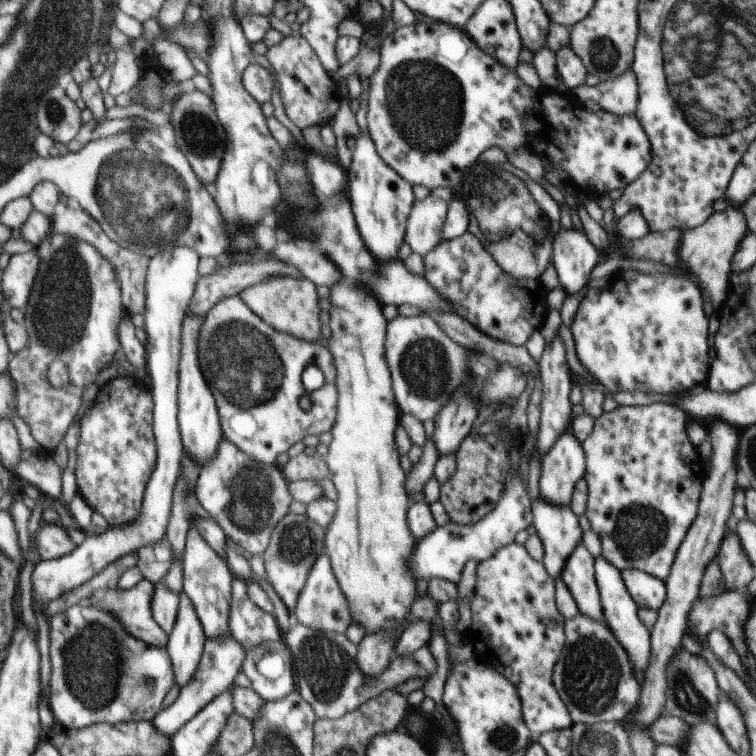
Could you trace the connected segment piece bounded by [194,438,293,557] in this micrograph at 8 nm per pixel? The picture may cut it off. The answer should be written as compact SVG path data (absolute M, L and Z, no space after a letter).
M224 438L219 442L214 460L201 466L195 497L247 557L265 553L273 528L289 513L293 496L281 470L278 464L258 462Z

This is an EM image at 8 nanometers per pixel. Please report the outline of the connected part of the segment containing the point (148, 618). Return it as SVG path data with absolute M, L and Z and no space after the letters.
M143 579L141 582L130 589L120 589L119 587L108 588L104 594L92 595L86 603L90 603L103 611L110 611L120 623L126 627L127 633L143 640L147 645L165 647L168 642L168 634L154 620L153 610L151 609L151 600L155 593L155 586L149 580Z

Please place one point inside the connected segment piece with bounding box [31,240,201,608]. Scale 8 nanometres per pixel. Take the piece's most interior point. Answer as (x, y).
(172, 276)

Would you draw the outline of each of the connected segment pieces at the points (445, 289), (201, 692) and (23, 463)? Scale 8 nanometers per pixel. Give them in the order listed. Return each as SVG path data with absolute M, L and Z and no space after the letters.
M469 231L458 238L442 240L423 256L423 263L423 277L428 284L452 304L456 314L494 340L522 346L532 332L540 330L546 322L544 285L538 279L526 279L522 283L504 272Z
M229 635L228 637L207 639L206 648L203 650L202 663L198 666L190 684L184 685L175 702L160 711L158 716L151 720L156 726L156 730L160 730L171 740L188 721L191 721L208 704L214 701L216 696L232 686L234 678L241 672L244 659L245 648L234 637Z
M32 455L28 460L20 459L13 470L26 482L36 486L43 499L60 500L62 471L54 459Z

